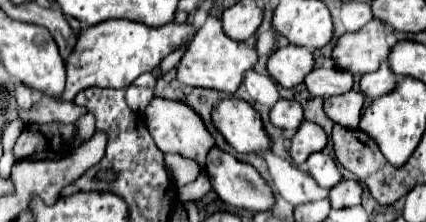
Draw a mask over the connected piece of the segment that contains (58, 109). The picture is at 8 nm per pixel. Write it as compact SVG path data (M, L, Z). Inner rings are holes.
M43 96L39 102L35 102L29 110L17 108L17 116L27 124L27 122L63 122L63 124L75 124L81 116L85 116L87 110L73 104L73 102L57 102L53 98Z

